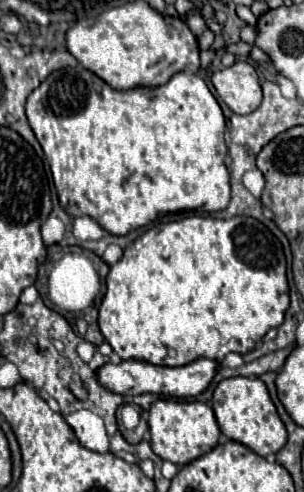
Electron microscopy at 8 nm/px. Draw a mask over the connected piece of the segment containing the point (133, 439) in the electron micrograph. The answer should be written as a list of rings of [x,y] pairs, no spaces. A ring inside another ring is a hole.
[[[142,418],[140,420],[140,424],[134,428],[134,430],[126,430],[124,426],[120,428],[120,432],[122,432],[122,436],[130,442],[130,444],[138,444],[142,438],[144,438],[144,434],[146,434],[146,430],[148,430],[148,422]]]

